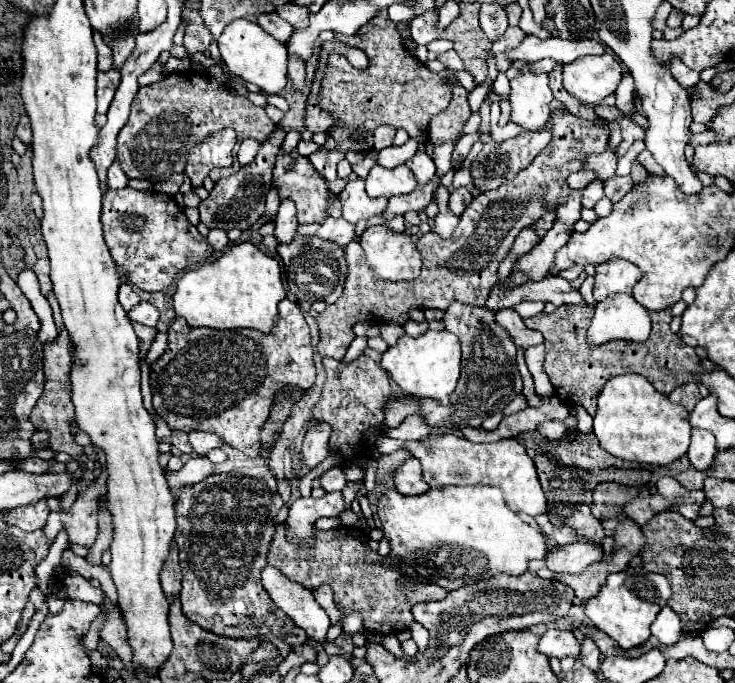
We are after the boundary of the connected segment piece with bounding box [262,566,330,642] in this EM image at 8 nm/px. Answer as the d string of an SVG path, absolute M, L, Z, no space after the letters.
M266 566L262 570L262 584L270 598L300 626L310 638L326 642L326 632L330 628L330 618L316 604L312 590L288 580L278 568Z

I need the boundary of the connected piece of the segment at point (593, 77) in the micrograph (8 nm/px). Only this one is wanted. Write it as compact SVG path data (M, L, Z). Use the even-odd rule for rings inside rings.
M612 54L584 56L564 66L564 88L588 106L598 106L614 94L620 78L622 68Z

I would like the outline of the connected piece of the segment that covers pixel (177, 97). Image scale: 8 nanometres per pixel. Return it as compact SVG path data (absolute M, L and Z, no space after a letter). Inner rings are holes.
M198 70L174 72L136 92L130 118L118 134L116 158L128 178L150 182L168 180L172 174L182 172L182 164L192 146L208 138L214 128L228 126L236 130L240 140L250 136L260 142L274 130L274 122L262 106L252 104L246 96L232 96L224 82Z

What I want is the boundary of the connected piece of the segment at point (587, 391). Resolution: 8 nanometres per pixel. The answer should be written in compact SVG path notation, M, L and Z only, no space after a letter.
M560 306L552 314L536 314L524 320L528 328L540 330L544 334L544 346L546 346L546 360L544 370L550 376L552 386L556 388L556 396L564 400L570 408L582 406L590 416L596 412L596 396L600 394L602 386L608 382L608 378L616 374L642 374L648 378L658 392L670 394L676 386L692 380L686 378L690 372L700 372L700 358L696 356L694 348L686 346L678 334L674 334L668 326L672 320L670 310L652 312L652 332L646 342L634 344L630 340L614 340L606 342L602 346L588 346L586 344L586 328L592 320L594 308L590 306Z

